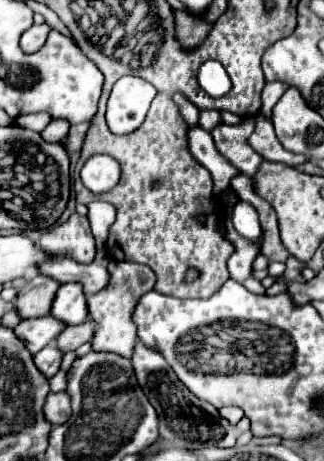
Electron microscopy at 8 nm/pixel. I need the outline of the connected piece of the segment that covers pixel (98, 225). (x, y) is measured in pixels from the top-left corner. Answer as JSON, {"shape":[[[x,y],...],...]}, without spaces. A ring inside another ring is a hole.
{"shape":[[[93,201],[87,205],[87,209],[89,209],[87,217],[91,221],[91,229],[93,229],[93,235],[97,241],[97,249],[105,249],[109,227],[115,221],[115,207],[111,203],[105,203],[105,201]]]}

